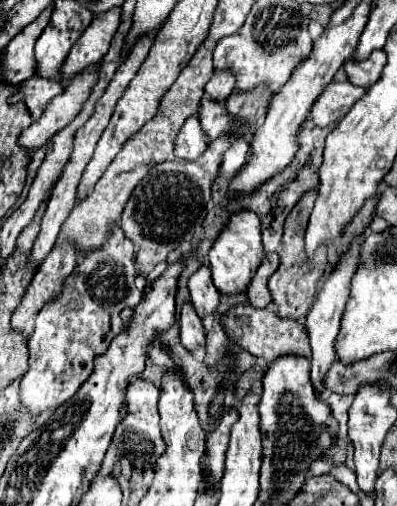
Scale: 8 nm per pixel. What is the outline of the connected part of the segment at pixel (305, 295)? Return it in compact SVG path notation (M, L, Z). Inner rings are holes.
M307 192L297 204L295 208L289 212L287 220L285 220L285 234L283 234L283 244L281 244L281 264L277 268L277 272L269 278L269 292L273 298L273 304L277 306L277 316L279 318L289 318L289 320L303 320L309 312L309 308L313 306L315 294L317 294L317 282L321 280L323 270L329 266L327 262L327 250L319 248L315 258L307 258L305 256L305 244L303 244L303 234L309 222L309 214L313 210L313 202L317 198L317 192Z

